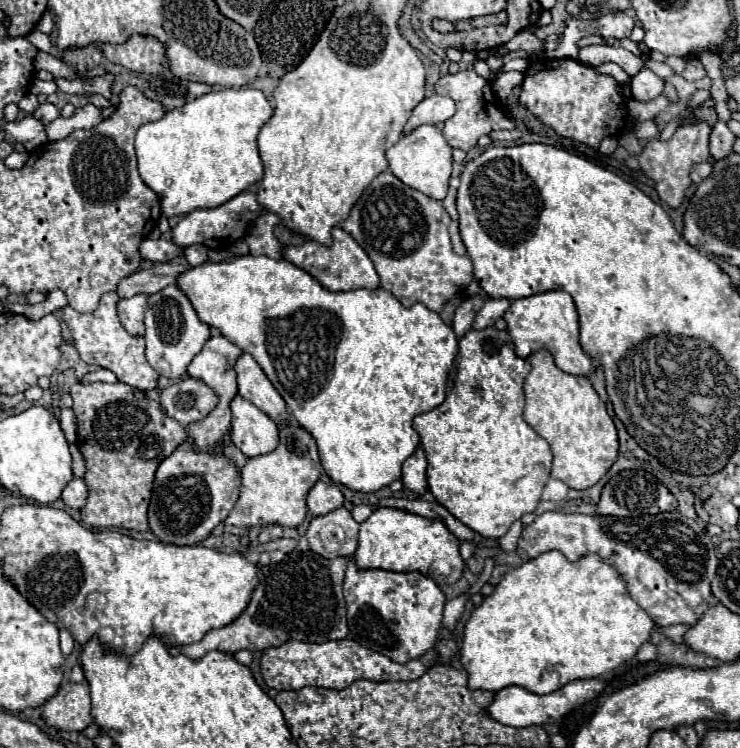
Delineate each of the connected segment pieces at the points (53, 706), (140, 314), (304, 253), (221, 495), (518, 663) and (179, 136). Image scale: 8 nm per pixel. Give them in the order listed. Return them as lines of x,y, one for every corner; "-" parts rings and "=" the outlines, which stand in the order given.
66,684
58,690
56,696
44,702
42,706
42,720
48,726
66,732
80,732
92,724
90,716
90,698
88,698
88,684
=
142,294
118,302
120,322
124,324
124,328
130,334
134,334
134,336
142,336
144,334
146,308
148,308
148,296
142,296
=
340,226
332,228
332,244
324,246
314,240
306,240
300,246
286,246
282,248
282,256
312,274
324,288
338,292
338,290
354,290
354,288
378,288
380,286
380,276
364,252
364,248
=
186,438
156,470
148,508
150,530
164,544
196,544
208,538
208,534
228,516
238,500
240,486
242,478
234,460
222,452
196,450
194,440
=
550,550
550,552
544,552
528,562
524,562
522,566
514,568
512,572
508,572
500,584
494,588
494,592
490,596
484,598
484,602
474,608
470,620
466,622
466,630
464,630
464,642
462,642
462,650
460,650
460,660
464,664
464,668
468,670
468,686
472,690
476,688
482,688
482,690
490,690
490,692
498,692
506,686
522,686
534,694
550,694
562,686
566,686
568,682
572,680
584,680
584,678
600,678
602,674
606,672
612,672
624,664
628,664
636,654
638,650
642,648
642,644
650,642
650,636
656,628
656,622
652,620
650,614
646,614
630,596
628,588
626,588
626,580
620,576
620,572
612,566
612,564
606,564
598,554
586,554
582,558
578,558
576,562
570,562
566,560
566,556
562,556
562,552
558,550
=
226,88
208,92
182,108
168,110
160,120
142,124
136,134
136,158
138,172
146,186
150,186
160,198
160,210
166,218
184,216
198,208
216,208
248,186
256,184
264,166
258,154
258,132
270,120
272,106
260,90
254,88

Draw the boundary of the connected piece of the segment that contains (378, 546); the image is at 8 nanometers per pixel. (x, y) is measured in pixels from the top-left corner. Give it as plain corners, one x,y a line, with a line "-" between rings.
378,508
368,520
360,524
358,550
354,554
358,568
382,568
392,572
422,572
438,586
454,584
464,570
464,560
458,550
456,536
442,524
442,520
430,520
418,514

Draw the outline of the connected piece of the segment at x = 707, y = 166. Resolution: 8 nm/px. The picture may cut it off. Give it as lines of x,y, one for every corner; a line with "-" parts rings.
702,162
702,164
694,164
694,168
690,170
690,178
694,184
700,184
706,176
710,176
712,172
712,164
710,162

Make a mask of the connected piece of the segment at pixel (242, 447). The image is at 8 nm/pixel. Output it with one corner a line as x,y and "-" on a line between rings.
234,396
234,400
230,402
230,412
232,412
230,438
244,456
252,458
268,454
276,448
278,426
260,408
250,404
242,396

